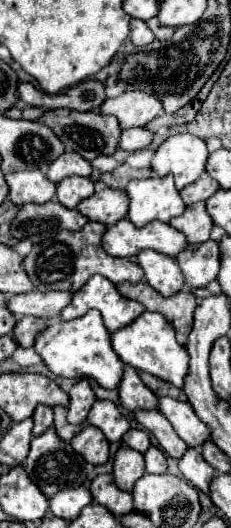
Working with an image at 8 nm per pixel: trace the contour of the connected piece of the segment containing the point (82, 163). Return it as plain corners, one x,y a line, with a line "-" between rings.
63,153
59,155
51,165
49,165
49,171
47,171
47,177
49,181
53,183
59,183
63,177
69,177
69,175
79,175
79,177
89,177
91,175
91,163
81,159
81,155
77,153

